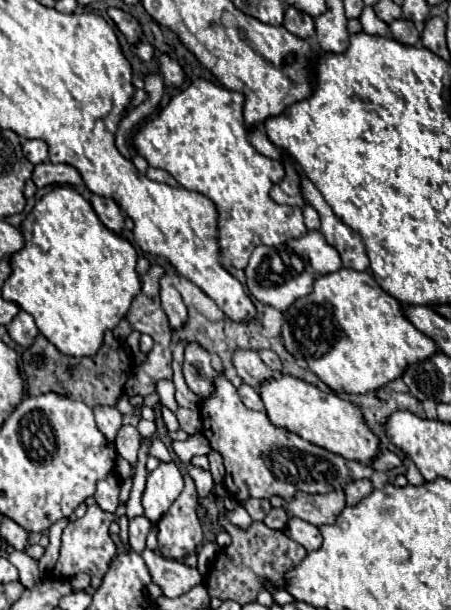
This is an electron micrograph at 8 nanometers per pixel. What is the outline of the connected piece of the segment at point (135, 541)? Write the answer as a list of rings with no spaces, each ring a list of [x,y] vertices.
[[[135,517],[129,521],[129,545],[131,550],[141,553],[145,549],[145,537],[149,533],[149,519]]]

